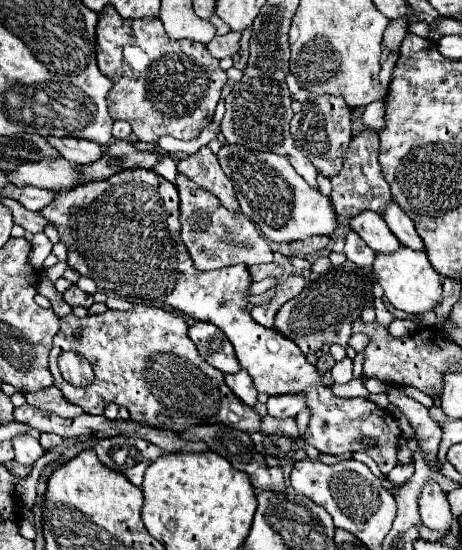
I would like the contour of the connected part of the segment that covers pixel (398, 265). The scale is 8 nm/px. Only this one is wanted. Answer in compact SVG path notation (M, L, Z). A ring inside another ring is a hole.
M400 245L394 253L378 253L372 267L380 287L384 289L386 299L394 309L404 309L406 313L416 315L434 309L436 303L442 299L440 275L434 273L434 269L430 269L424 251L414 251L406 245Z

